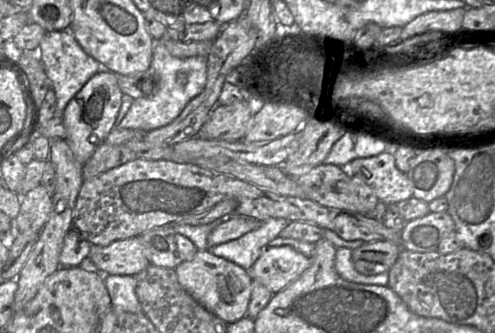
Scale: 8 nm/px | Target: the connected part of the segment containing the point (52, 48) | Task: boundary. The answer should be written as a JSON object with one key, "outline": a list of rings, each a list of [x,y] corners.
{"outline":[[[69,29],[47,32],[40,43],[38,52],[39,60],[56,94],[57,103],[54,116],[63,117],[69,101],[103,66],[83,50]]]}

